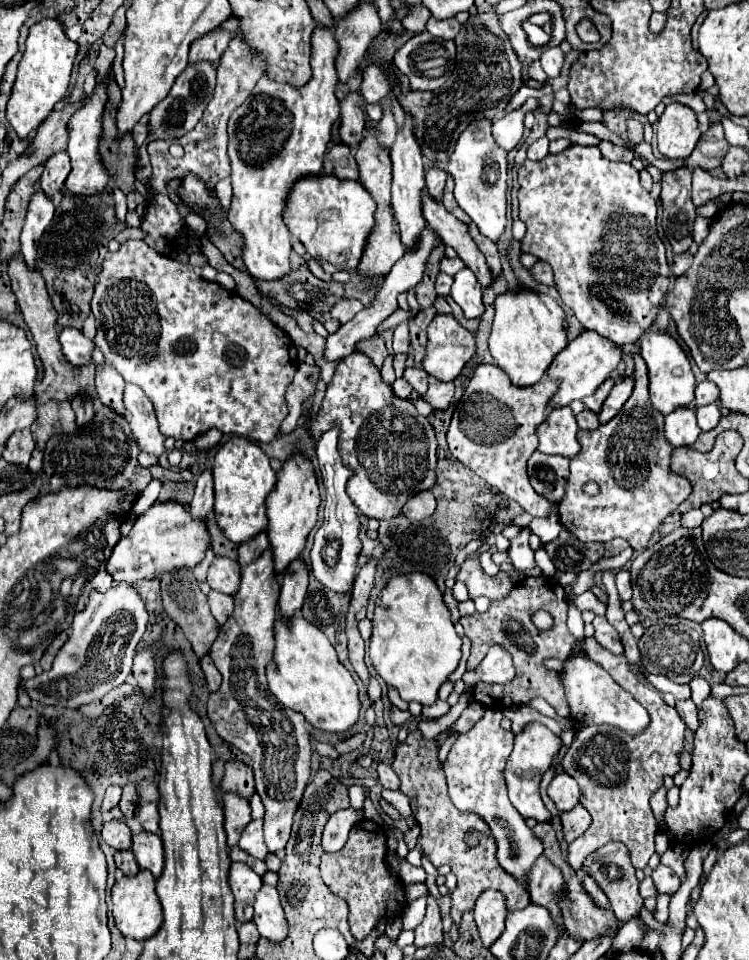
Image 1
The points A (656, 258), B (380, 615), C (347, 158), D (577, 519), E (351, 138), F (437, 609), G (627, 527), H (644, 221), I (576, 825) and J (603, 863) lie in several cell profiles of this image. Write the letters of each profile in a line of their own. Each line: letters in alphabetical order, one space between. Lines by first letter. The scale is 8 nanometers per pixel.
A H
B F
C
D G
E
I
J

